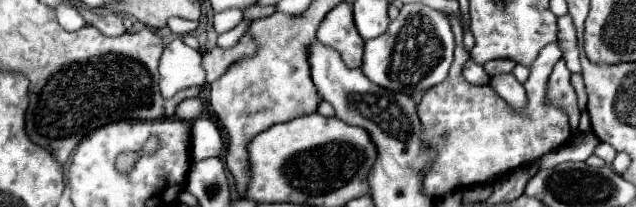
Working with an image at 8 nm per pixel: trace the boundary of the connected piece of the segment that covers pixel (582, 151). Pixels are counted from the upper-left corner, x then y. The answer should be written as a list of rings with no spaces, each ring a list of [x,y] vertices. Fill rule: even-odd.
[[[588,131],[588,137],[586,137],[586,141],[584,141],[582,145],[578,145],[578,147],[566,147],[566,145],[564,145],[564,147],[558,147],[558,149],[546,153],[546,155],[542,157],[540,169],[556,167],[556,165],[560,165],[560,163],[564,163],[564,161],[586,161],[588,155],[592,155],[592,151],[594,151],[594,147],[596,147],[598,143],[600,143],[600,141],[596,139],[596,135],[592,135],[592,131]]]

